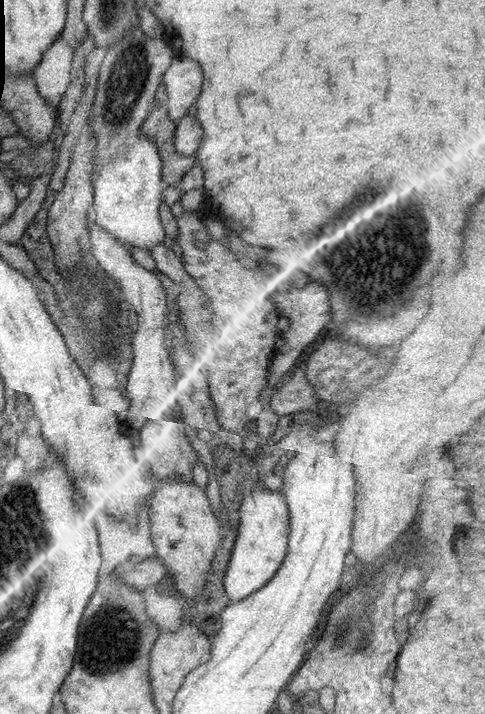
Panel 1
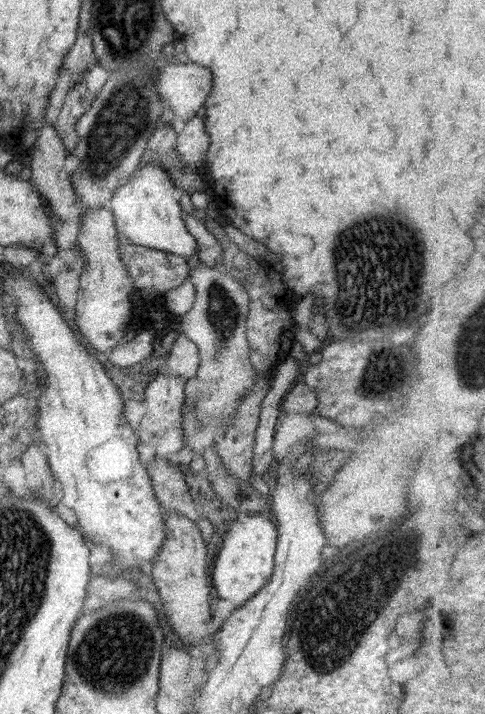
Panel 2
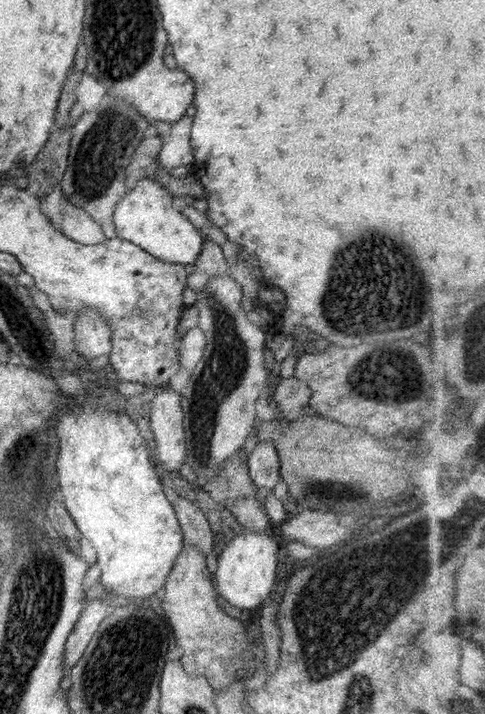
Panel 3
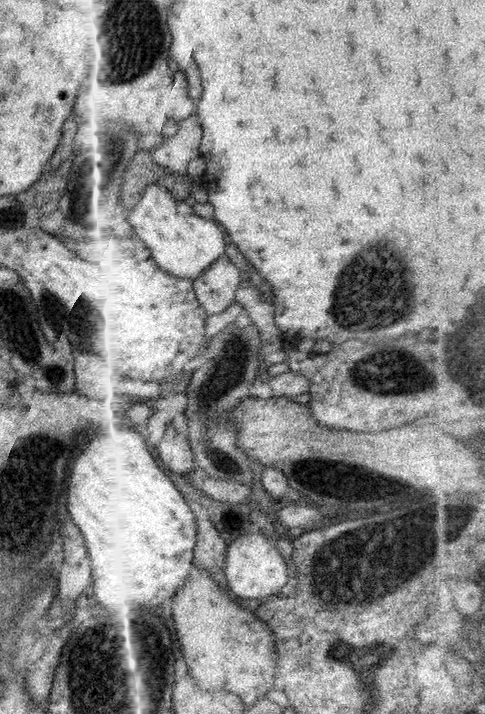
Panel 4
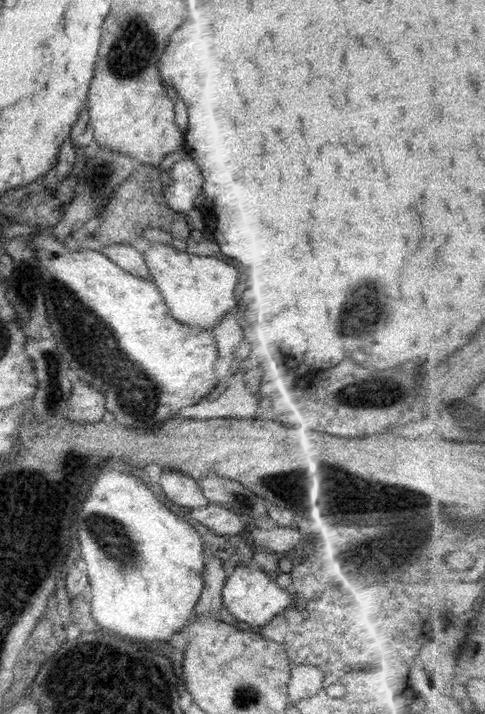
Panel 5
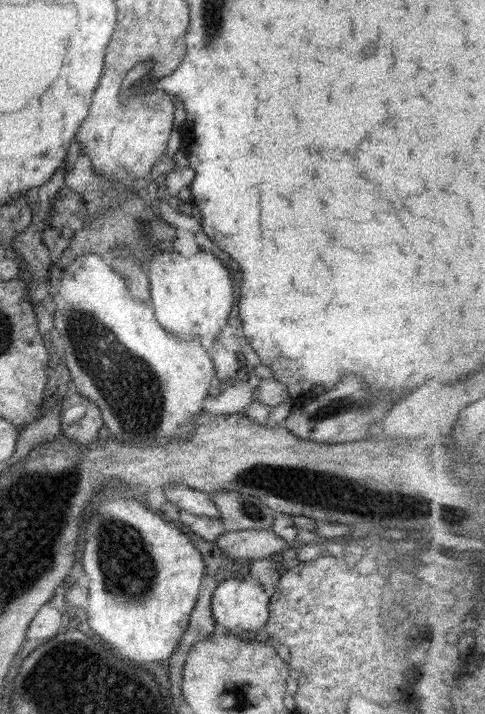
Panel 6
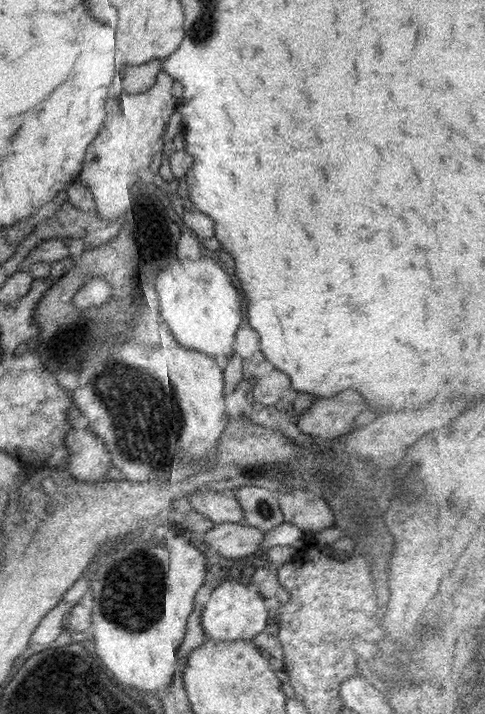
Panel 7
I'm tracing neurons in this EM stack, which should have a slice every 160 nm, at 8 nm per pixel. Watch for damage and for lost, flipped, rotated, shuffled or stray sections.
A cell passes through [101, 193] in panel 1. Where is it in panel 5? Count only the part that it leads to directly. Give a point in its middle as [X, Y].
[199, 293]

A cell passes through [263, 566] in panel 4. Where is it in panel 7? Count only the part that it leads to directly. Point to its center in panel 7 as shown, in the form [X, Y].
[232, 612]

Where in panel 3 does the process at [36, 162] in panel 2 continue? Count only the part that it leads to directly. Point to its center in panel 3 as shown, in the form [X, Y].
[76, 226]

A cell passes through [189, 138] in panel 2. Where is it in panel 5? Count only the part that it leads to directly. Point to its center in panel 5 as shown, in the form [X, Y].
[184, 181]

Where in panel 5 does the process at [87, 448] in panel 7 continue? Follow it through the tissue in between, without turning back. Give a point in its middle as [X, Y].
[86, 406]

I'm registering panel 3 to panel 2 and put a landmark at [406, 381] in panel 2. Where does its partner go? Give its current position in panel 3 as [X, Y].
[406, 376]

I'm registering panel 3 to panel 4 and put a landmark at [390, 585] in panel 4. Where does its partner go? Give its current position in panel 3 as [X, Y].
[382, 608]

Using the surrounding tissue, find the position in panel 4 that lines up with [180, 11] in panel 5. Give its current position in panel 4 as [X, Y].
[180, 6]

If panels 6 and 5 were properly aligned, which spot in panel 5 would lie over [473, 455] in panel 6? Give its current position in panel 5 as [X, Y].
[470, 451]

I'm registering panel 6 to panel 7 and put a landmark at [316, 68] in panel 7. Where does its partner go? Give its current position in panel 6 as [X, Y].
[311, 77]

